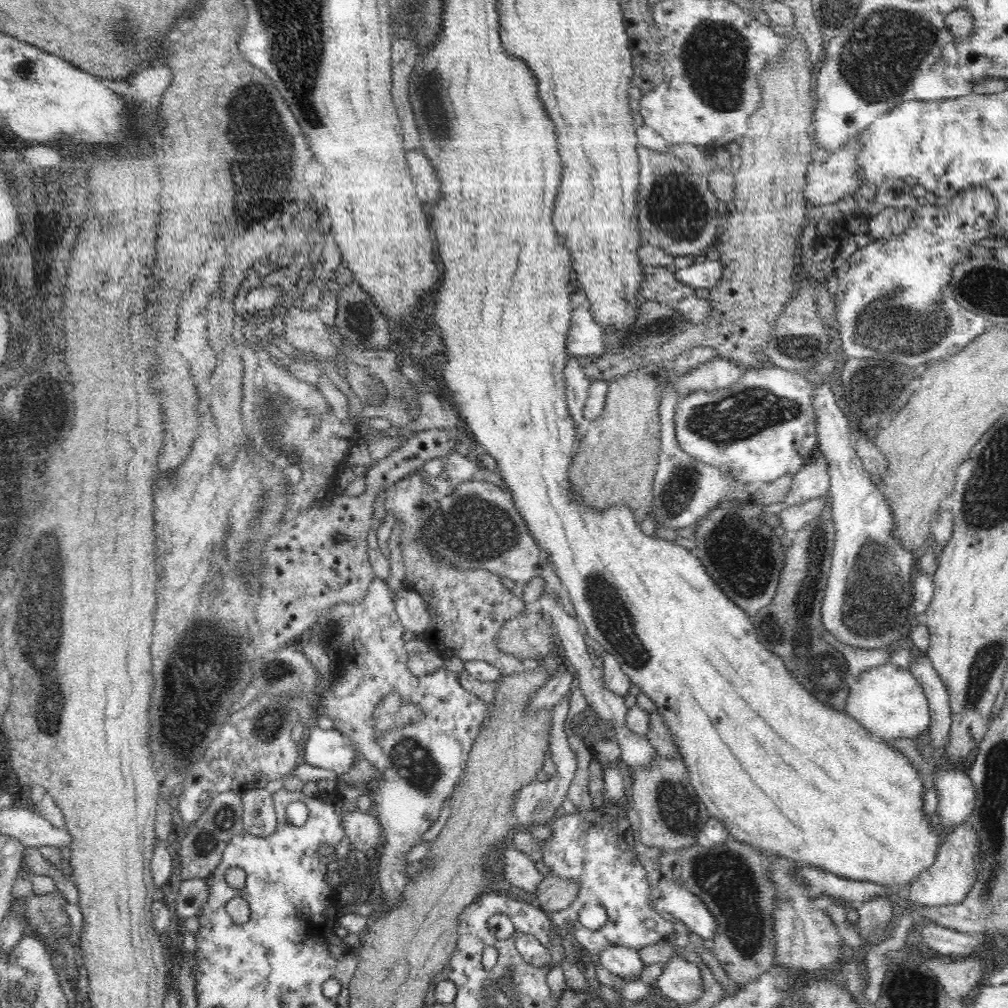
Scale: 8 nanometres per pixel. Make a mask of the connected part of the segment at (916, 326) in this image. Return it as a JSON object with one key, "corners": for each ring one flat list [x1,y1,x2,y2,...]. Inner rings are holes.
{"corners":[[968,188,950,202,931,205,921,202,910,228,889,239,878,239,850,256,837,270,835,316,840,324,837,354,843,359,883,359,914,368,928,360,945,360,960,352,988,330,990,322,966,310,950,290,952,270,972,258,970,247,978,240,993,238,992,222,998,214,998,201,986,188]]}

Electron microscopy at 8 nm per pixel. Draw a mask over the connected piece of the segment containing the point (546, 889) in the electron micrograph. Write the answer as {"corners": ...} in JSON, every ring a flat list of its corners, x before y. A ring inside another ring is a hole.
{"corners":[[548,874,534,890,538,907,548,914,567,909,578,898,578,881]]}

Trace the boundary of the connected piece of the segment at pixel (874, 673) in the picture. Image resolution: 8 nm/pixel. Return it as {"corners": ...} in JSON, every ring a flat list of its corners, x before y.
{"corners":[[884,664,858,676,855,680,849,675,846,685,850,693,845,711,853,716,863,727,881,740,889,743,897,737,914,739,920,732,926,732,930,724,929,704,918,679,909,670,892,664]]}

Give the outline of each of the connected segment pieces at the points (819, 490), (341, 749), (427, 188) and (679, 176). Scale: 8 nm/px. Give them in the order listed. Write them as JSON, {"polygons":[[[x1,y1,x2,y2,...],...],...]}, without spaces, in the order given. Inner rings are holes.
{"polygons":[[[820,457,814,463,804,464,793,476,784,502,789,507,825,496,829,494,830,486,828,463,824,457]],[[311,726,307,734,306,743,304,746,304,762,318,768,326,768,333,770,338,775,346,774,352,770,352,764,356,762,358,751,354,749,352,739,349,736,343,735,336,729,325,730,318,726]],[[406,149,406,162,410,167,410,174,418,198,422,199,424,203,438,202,442,191,441,181,432,168,430,159,424,155,422,150]],[[636,146,640,163,641,180,638,188,638,231,645,244,660,247,665,253,676,256,694,255,701,257,712,247,718,220,717,198,708,187,707,180,694,174,686,163,676,155,656,152,645,146]]]}

